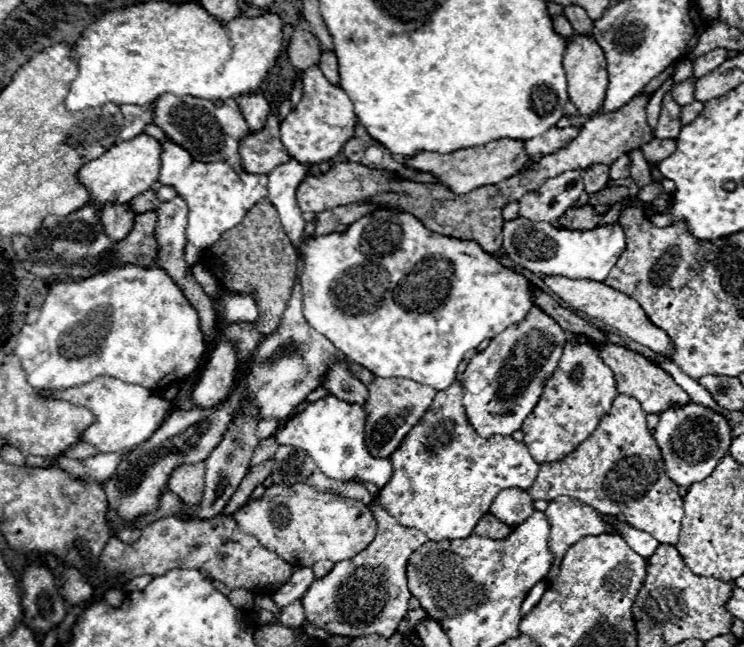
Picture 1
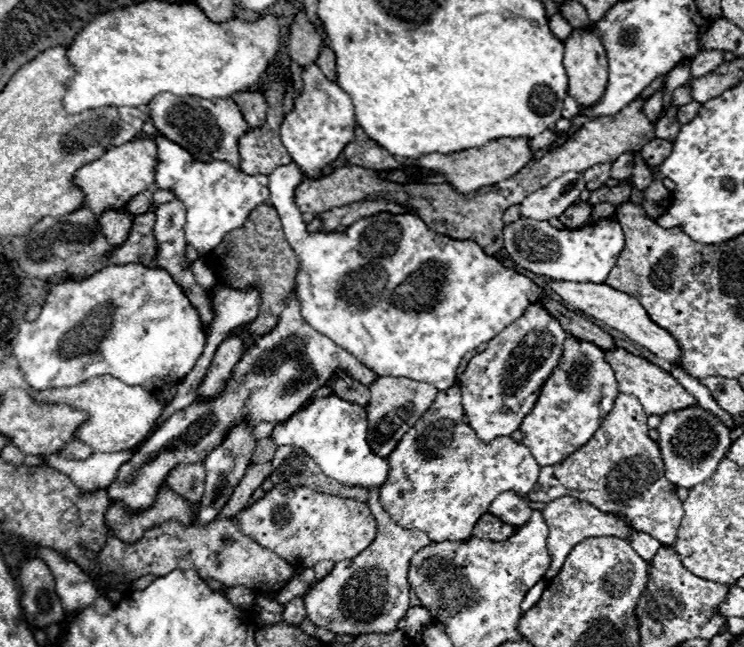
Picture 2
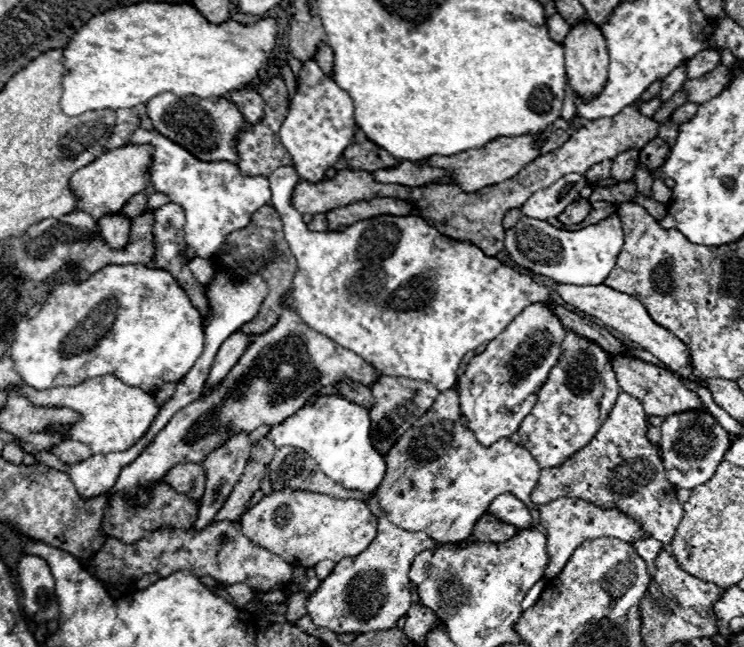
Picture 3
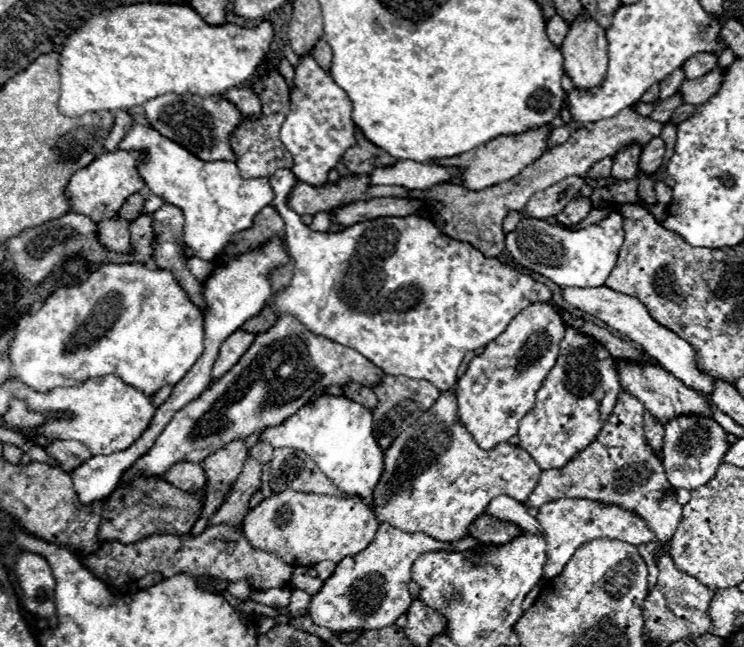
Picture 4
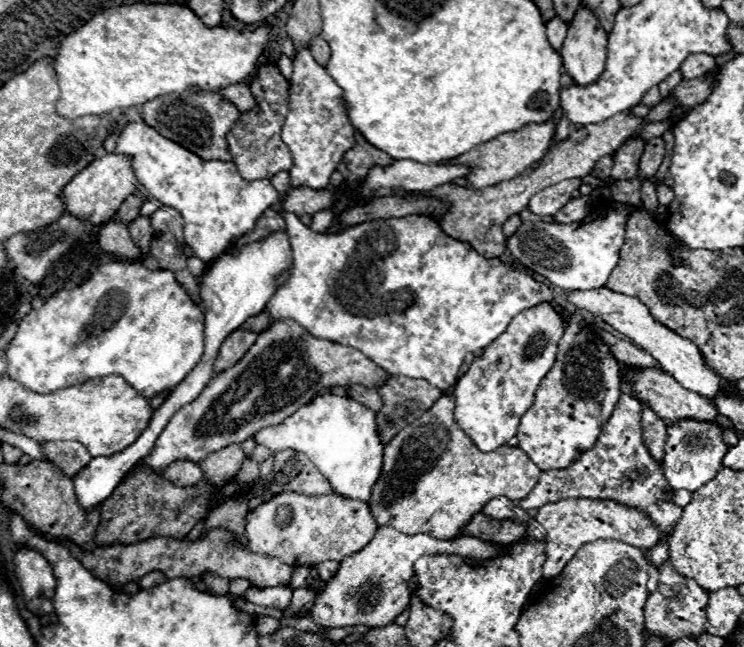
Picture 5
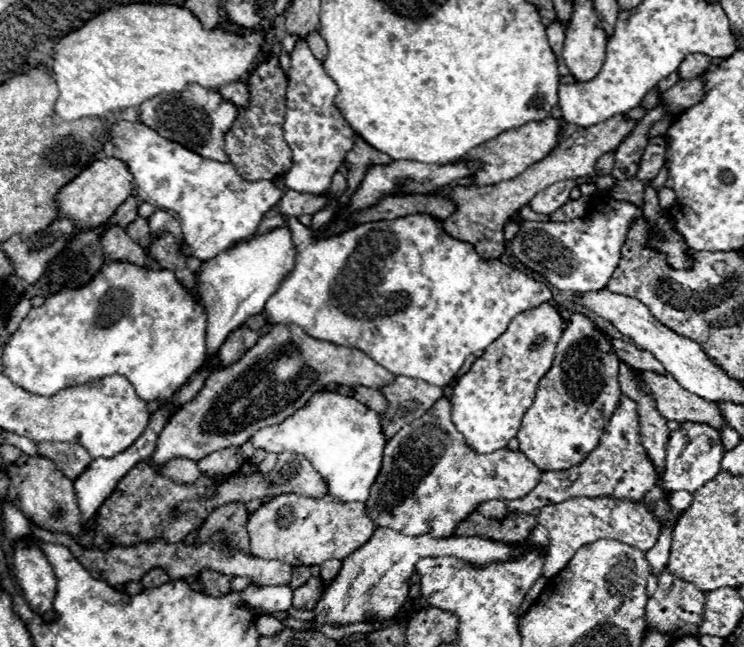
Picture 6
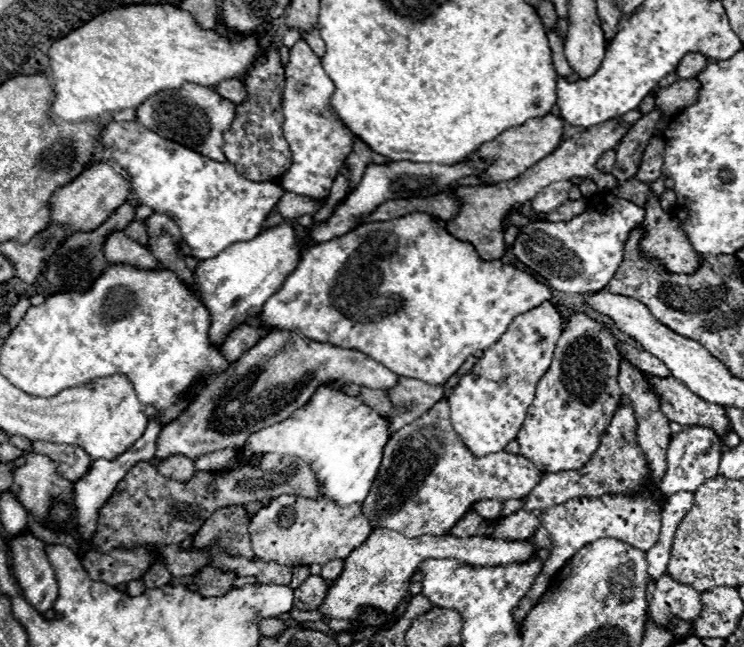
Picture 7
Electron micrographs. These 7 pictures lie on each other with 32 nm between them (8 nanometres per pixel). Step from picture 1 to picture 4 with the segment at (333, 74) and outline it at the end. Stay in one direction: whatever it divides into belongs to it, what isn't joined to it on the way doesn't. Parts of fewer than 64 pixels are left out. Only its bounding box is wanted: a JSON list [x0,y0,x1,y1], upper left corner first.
[312,40,332,72]

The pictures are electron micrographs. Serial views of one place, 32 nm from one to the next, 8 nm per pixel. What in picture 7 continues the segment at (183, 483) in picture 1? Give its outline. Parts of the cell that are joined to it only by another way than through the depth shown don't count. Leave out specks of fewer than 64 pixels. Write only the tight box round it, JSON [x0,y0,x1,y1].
[156,456,196,482]

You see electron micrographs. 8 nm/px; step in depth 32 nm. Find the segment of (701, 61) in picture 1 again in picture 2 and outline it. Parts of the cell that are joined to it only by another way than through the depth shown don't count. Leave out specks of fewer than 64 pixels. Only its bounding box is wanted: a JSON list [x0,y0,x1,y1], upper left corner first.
[690,50,724,78]

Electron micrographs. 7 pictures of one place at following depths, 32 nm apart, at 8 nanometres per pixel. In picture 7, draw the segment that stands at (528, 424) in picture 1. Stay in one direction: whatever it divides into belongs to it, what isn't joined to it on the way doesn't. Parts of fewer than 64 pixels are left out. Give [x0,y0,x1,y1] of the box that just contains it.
[518,314,622,472]

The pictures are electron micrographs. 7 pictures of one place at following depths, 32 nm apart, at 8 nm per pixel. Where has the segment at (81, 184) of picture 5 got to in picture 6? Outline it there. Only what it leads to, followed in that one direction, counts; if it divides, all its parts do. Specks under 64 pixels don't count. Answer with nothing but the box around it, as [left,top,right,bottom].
[56,156,134,228]

